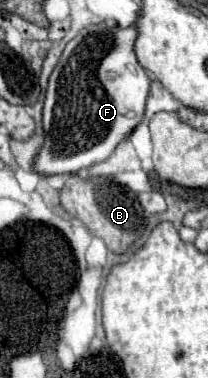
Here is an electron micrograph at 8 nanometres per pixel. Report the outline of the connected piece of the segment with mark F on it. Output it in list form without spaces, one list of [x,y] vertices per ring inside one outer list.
[[[91,24],[67,42],[59,64],[49,76],[45,94],[45,142],[39,158],[35,158],[39,174],[71,174],[103,162],[141,122],[151,80],[135,58],[135,36],[135,26],[107,28]]]

